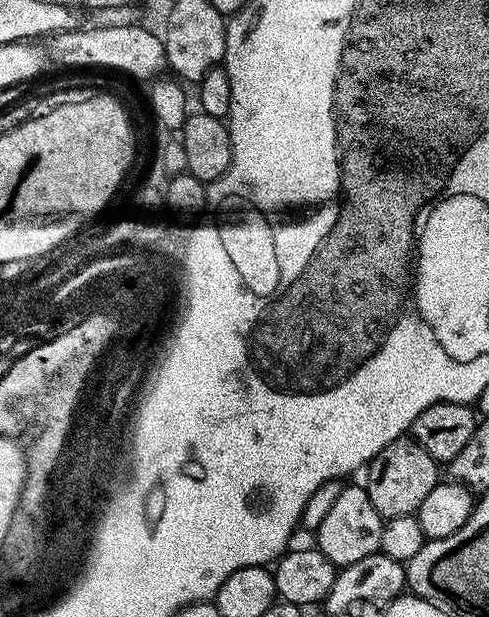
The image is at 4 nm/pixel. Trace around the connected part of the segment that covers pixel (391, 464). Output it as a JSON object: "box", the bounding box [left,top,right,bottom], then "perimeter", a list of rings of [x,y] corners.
{"box":[364,437,440,520],"perimeter":[[[403,437],[392,441],[381,453],[371,459],[365,468],[366,480],[364,486],[368,493],[368,501],[376,505],[376,513],[382,515],[383,520],[401,515],[413,515],[419,505],[432,493],[434,486],[440,481],[440,465],[412,437]]]}

